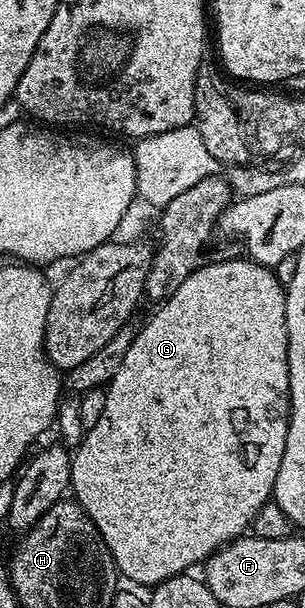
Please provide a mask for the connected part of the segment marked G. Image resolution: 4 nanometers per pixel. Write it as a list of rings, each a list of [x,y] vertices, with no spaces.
[[[248,257],[241,258],[225,258],[222,262],[209,262],[197,267],[191,272],[191,276],[187,276],[187,280],[183,280],[183,284],[179,284],[179,288],[175,288],[175,292],[170,294],[164,302],[156,307],[157,310],[145,322],[142,330],[138,329],[131,340],[131,348],[127,348],[127,356],[123,356],[123,364],[119,364],[119,372],[115,372],[115,376],[109,381],[105,390],[107,396],[107,404],[103,408],[103,416],[99,416],[95,428],[85,431],[84,438],[76,449],[72,451],[73,459],[73,476],[71,479],[71,494],[79,505],[87,512],[87,516],[91,516],[91,520],[95,524],[95,528],[99,532],[99,536],[105,542],[105,547],[111,552],[113,562],[117,566],[117,573],[122,579],[130,578],[138,587],[146,586],[152,588],[158,586],[163,580],[174,578],[176,574],[184,574],[192,571],[193,565],[204,563],[216,550],[222,546],[228,546],[229,543],[235,541],[236,538],[242,537],[252,527],[253,518],[259,512],[259,508],[263,508],[265,502],[270,501],[273,496],[273,485],[275,484],[275,476],[279,472],[279,460],[283,460],[283,444],[287,444],[287,428],[289,427],[289,333],[287,332],[287,324],[285,323],[285,292],[286,287],[282,286],[278,280],[276,273],[270,267],[261,266],[258,262],[250,260]]]

